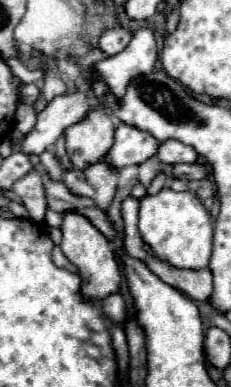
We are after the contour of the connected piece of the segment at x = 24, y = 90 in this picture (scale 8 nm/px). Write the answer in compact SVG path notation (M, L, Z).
M21 85L19 91L21 91L21 101L25 101L29 105L39 97L39 87L37 85Z

